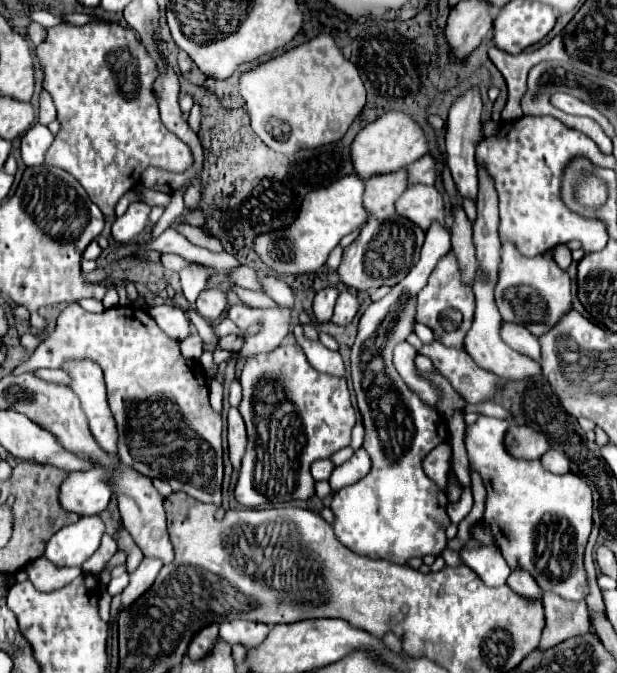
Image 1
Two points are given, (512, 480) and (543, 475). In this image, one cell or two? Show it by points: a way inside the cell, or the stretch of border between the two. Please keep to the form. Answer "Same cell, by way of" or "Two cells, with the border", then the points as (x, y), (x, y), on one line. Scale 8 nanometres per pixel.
Same cell, by way of (527, 479)

